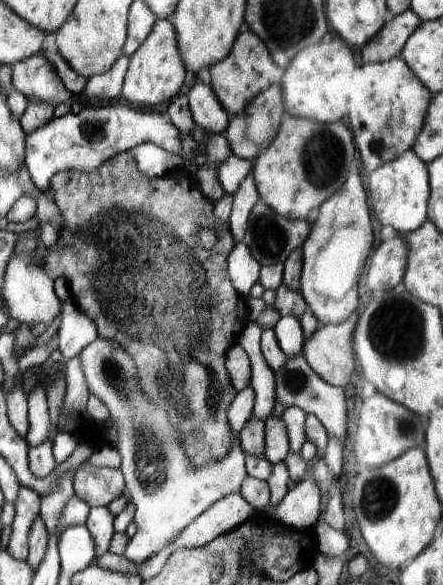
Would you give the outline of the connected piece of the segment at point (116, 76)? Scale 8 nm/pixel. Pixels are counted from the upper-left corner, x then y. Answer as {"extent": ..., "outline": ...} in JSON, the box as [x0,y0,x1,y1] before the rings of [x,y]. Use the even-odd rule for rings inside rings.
{"extent":[84,53,130,103],"outline":[[[122,53],[106,73],[92,76],[84,86],[84,97],[104,99],[104,103],[109,102],[114,97],[121,97],[121,87],[124,83],[129,61],[130,57]]]}

